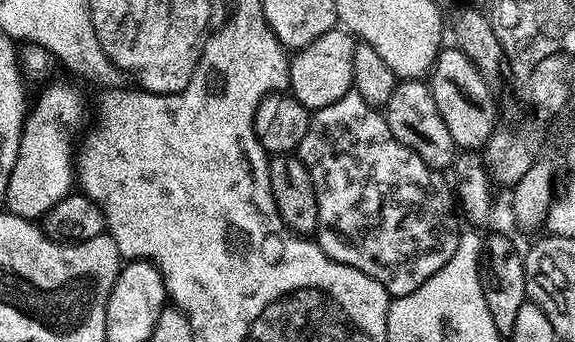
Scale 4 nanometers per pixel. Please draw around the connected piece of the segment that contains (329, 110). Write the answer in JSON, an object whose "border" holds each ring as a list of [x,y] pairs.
{"border":[[[351,90],[342,100],[333,102],[330,106],[324,106],[311,115],[308,130],[304,130],[304,138],[296,150],[296,155],[304,162],[308,174],[312,178],[312,186],[316,190],[317,244],[324,250],[324,254],[328,254],[328,258],[332,258],[344,266],[352,266],[356,270],[368,274],[368,278],[376,278],[376,282],[380,282],[380,286],[384,286],[384,290],[389,292],[391,297],[412,294],[412,290],[416,290],[424,282],[428,282],[428,278],[432,278],[432,274],[436,274],[440,270],[440,266],[444,266],[444,262],[448,262],[448,258],[452,258],[452,254],[456,254],[460,235],[459,217],[456,215],[456,196],[452,188],[446,185],[446,180],[442,177],[445,175],[437,168],[429,168],[418,154],[408,150],[400,142],[396,142],[396,138],[392,138],[392,130],[388,130],[385,115],[377,108],[369,108],[358,92]]]}

